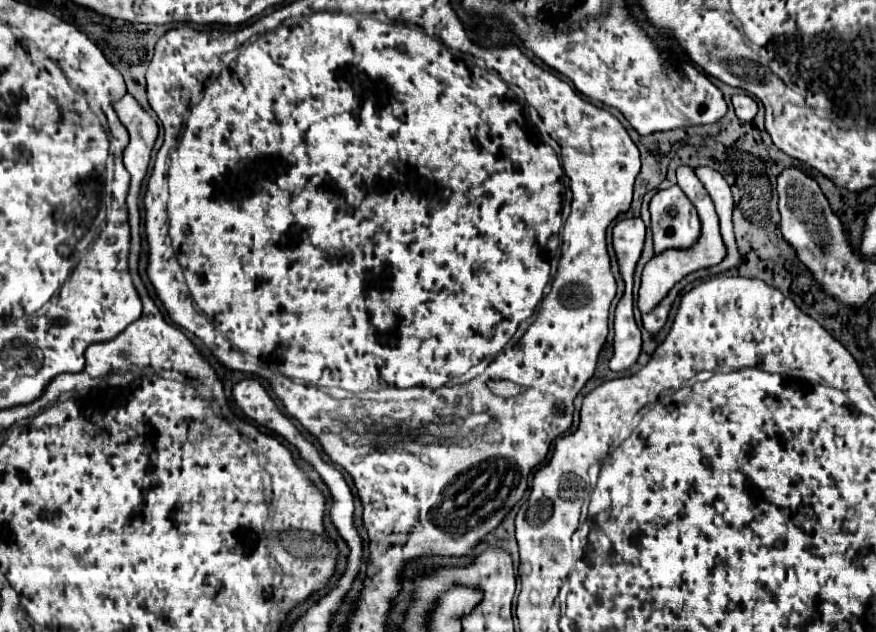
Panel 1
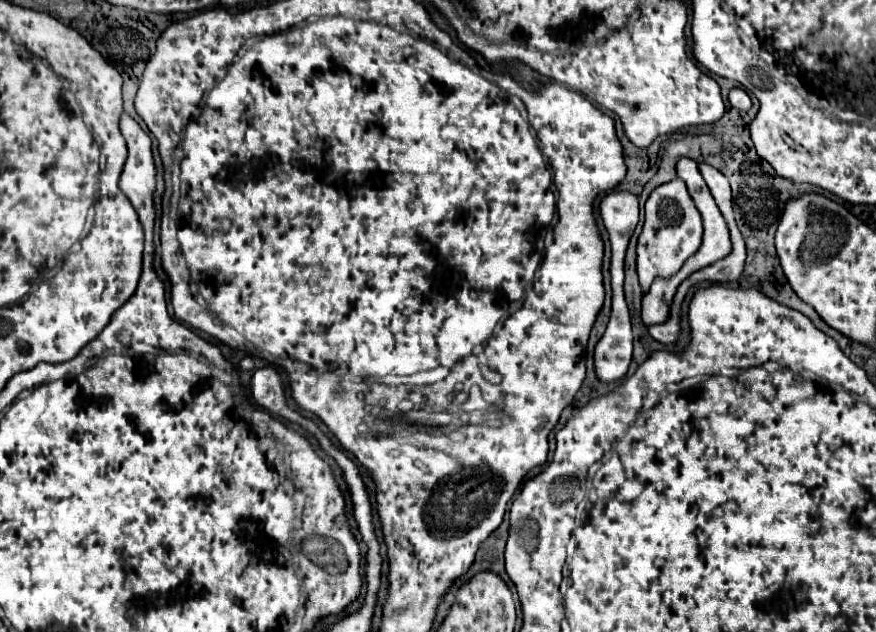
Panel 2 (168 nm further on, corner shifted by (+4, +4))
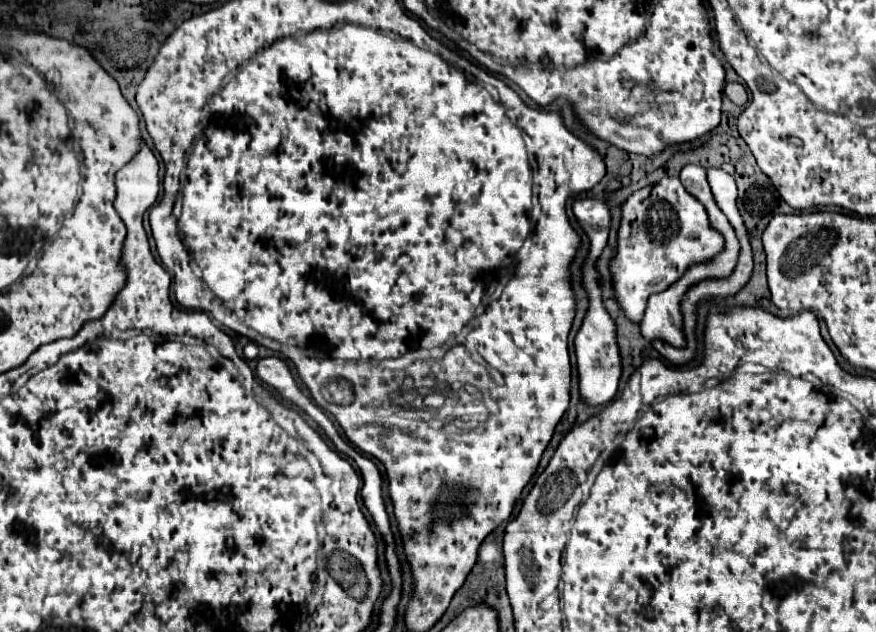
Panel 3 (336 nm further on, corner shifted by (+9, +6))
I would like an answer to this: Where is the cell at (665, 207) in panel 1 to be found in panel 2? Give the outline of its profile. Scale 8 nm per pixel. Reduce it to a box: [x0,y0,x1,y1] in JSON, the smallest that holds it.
[636,179,702,293]

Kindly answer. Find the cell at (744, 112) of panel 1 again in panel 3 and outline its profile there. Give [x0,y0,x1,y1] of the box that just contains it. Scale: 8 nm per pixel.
[725,83,747,105]

